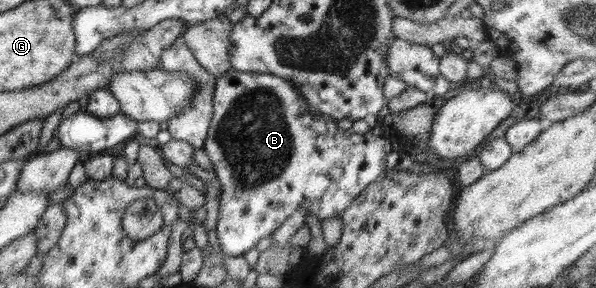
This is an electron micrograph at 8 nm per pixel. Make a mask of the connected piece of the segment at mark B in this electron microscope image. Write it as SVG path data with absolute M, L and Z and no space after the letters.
M234 68L217 78L213 94L213 117L208 136L206 137L203 149L209 156L214 166L217 182L219 183L220 210L216 224L216 234L220 248L228 256L243 256L248 250L256 247L262 237L271 236L273 232L296 210L304 210L306 215L316 216L322 222L325 218L341 219L342 213L350 207L350 203L361 195L361 192L372 184L386 169L386 157L392 152L390 140L382 137L377 132L368 131L364 134L353 134L348 130L338 127L335 118L317 113L307 107L305 98L294 86L293 82L284 80L280 76L270 74L258 74L254 72L238 72Z

